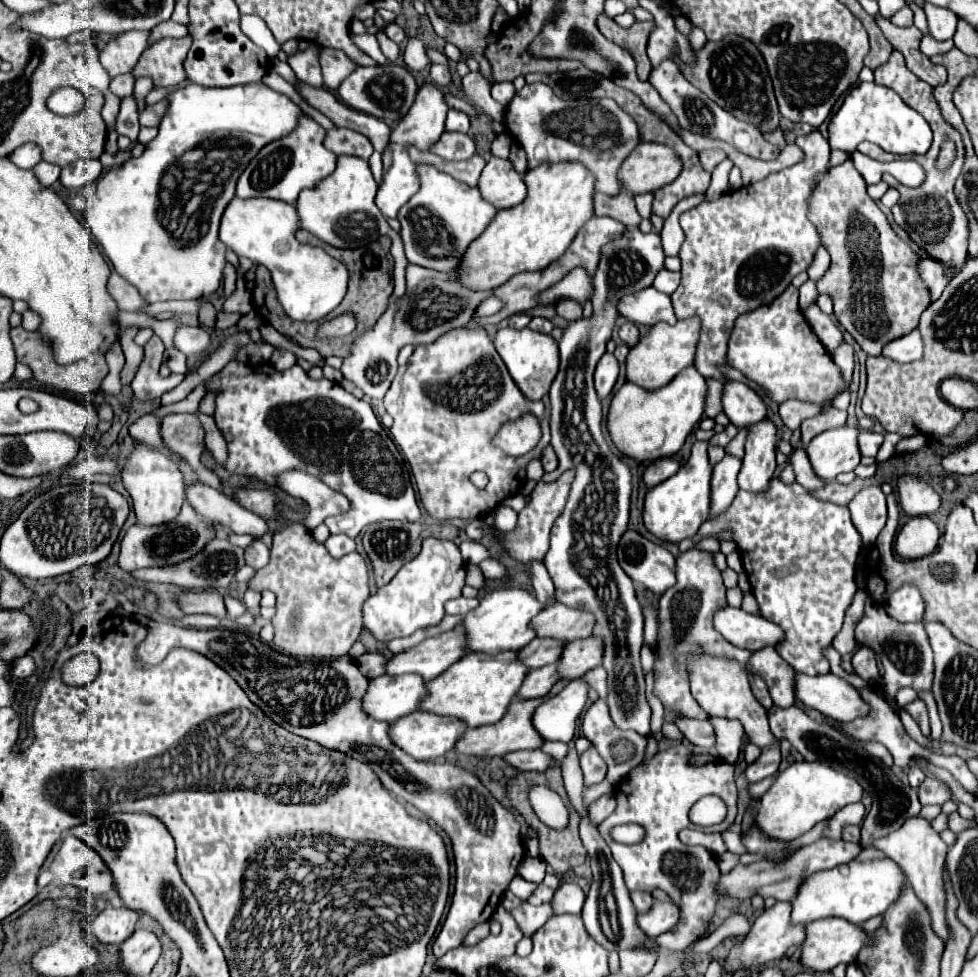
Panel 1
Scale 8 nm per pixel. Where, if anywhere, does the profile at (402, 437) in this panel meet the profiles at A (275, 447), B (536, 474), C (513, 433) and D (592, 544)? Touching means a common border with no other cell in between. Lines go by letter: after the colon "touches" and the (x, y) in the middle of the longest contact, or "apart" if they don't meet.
A: touches (403, 458)
B: touches (527, 465)
C: touches (512, 420)
D: touches (549, 427)

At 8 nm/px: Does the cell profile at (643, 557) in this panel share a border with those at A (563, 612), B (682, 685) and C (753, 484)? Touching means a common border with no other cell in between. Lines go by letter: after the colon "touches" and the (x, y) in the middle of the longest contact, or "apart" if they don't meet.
A: apart
B: touches (675, 578)
C: apart

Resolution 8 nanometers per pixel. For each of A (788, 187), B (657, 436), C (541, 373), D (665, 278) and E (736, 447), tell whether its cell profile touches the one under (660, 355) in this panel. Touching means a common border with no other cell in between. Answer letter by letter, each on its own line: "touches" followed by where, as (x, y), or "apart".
A: touches (697, 333)
B: touches (663, 385)
C: apart
D: apart
E: apart

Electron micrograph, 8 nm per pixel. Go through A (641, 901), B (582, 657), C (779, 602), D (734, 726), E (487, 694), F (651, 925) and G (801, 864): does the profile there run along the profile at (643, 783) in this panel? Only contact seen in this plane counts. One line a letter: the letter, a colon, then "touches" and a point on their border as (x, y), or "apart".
A: touches (642, 889)
B: apart
C: apart
D: touches (725, 761)
E: apart
F: touches (677, 921)
G: touches (717, 886)

